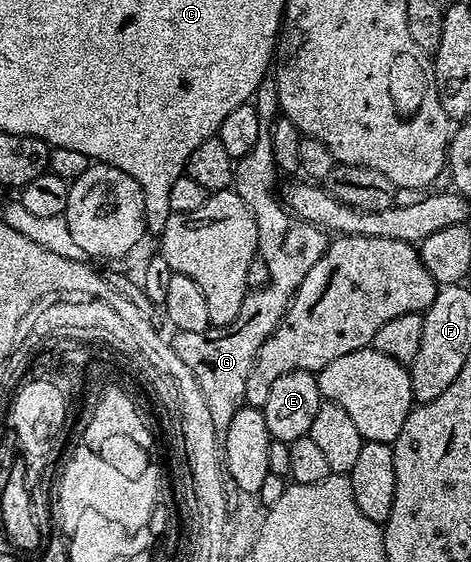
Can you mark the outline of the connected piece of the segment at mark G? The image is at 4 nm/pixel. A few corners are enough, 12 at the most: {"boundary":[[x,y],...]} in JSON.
{"boundary":[[271,135],[236,161],[266,285],[237,320],[174,335],[206,421],[229,432],[245,380],[329,245],[283,205]]}

